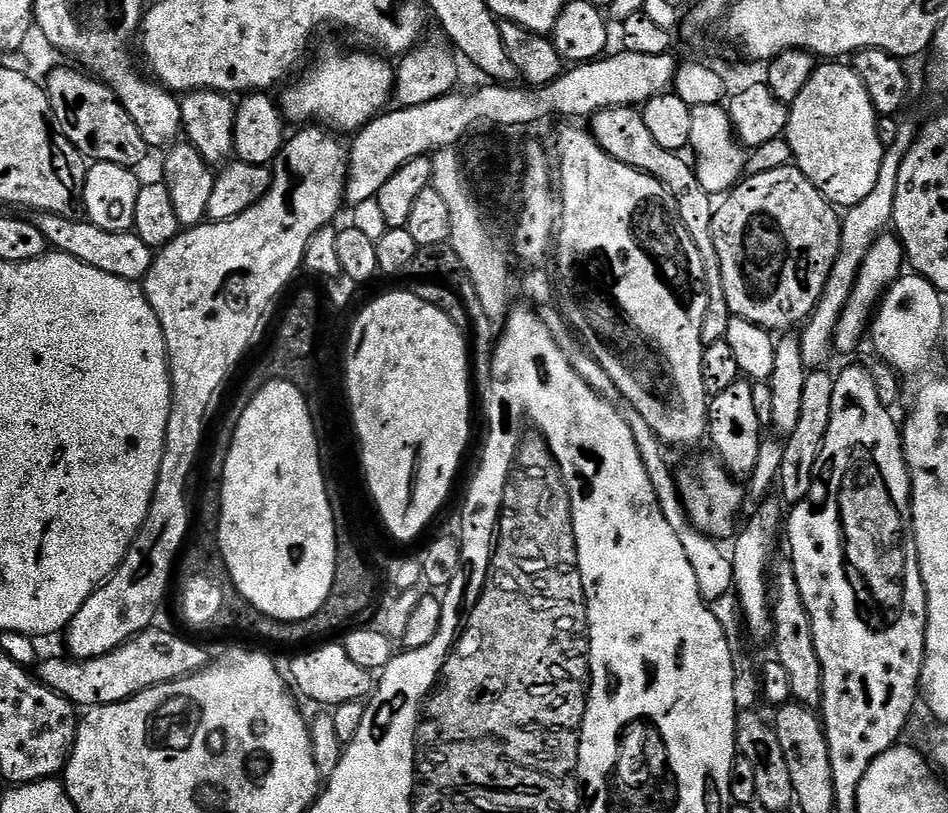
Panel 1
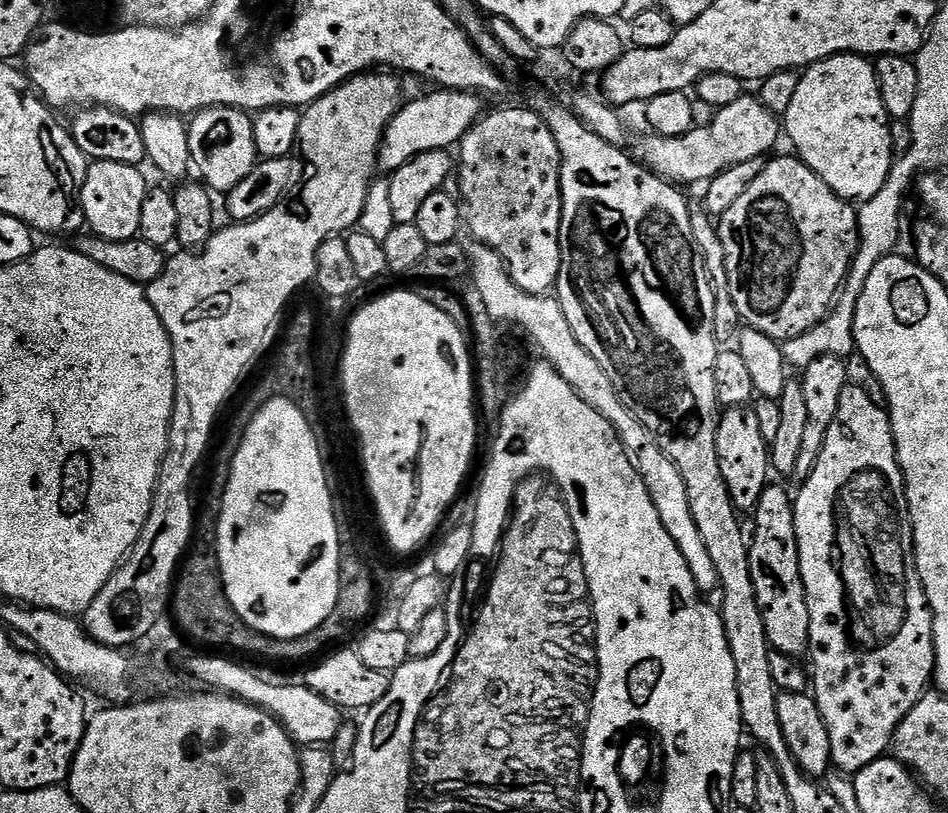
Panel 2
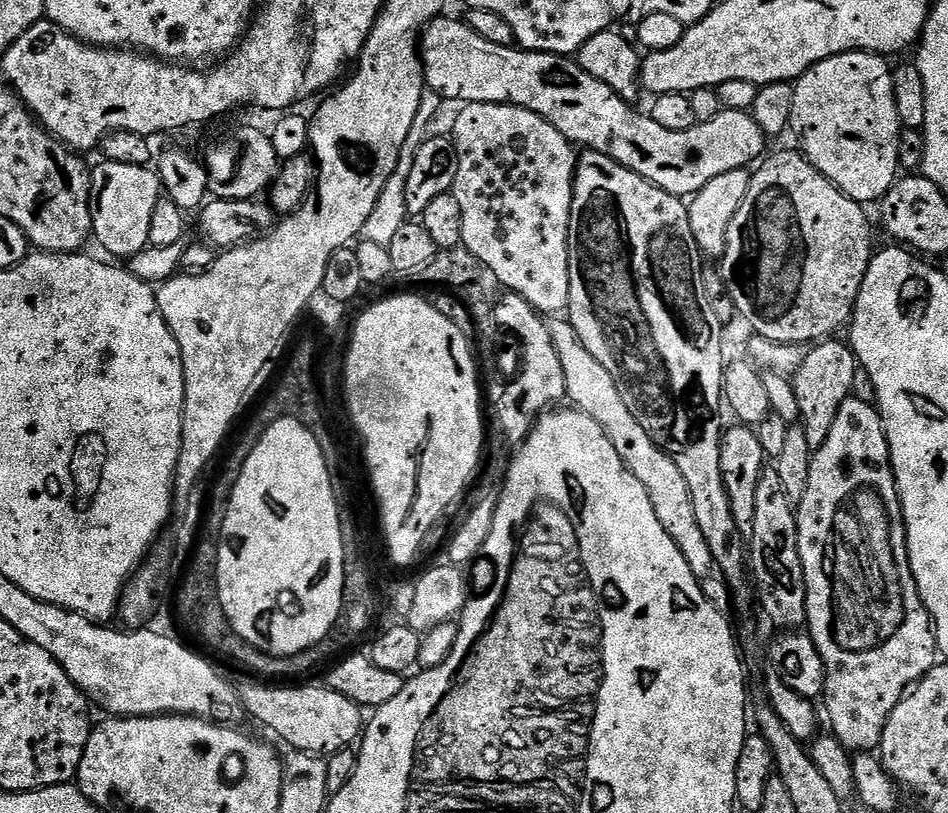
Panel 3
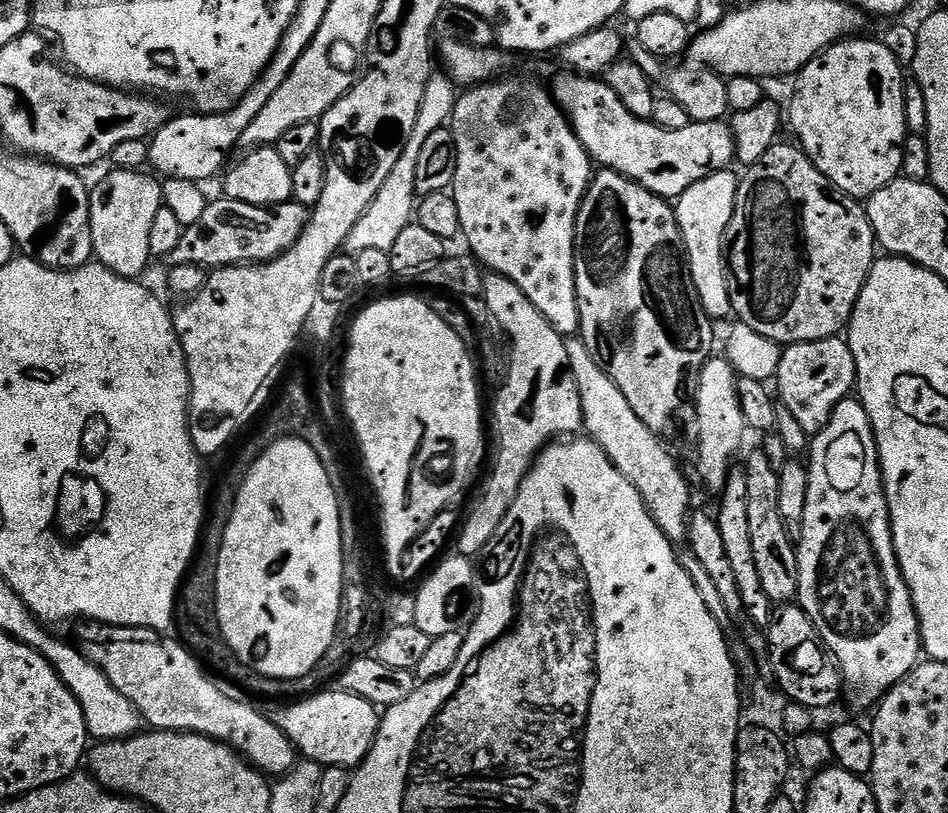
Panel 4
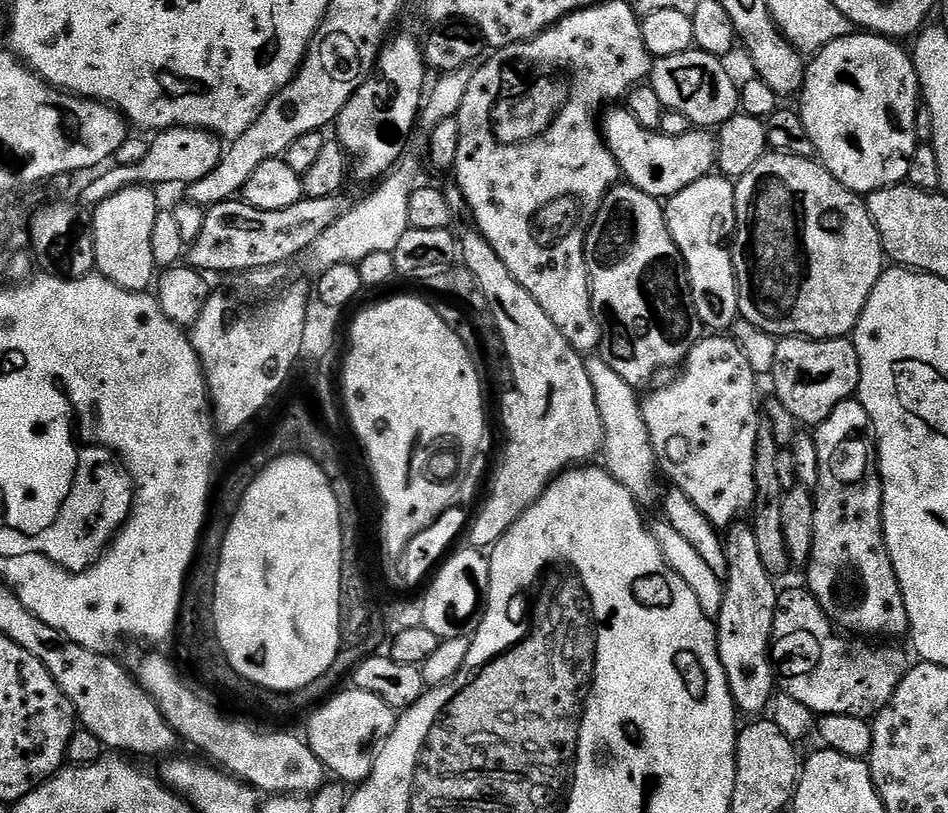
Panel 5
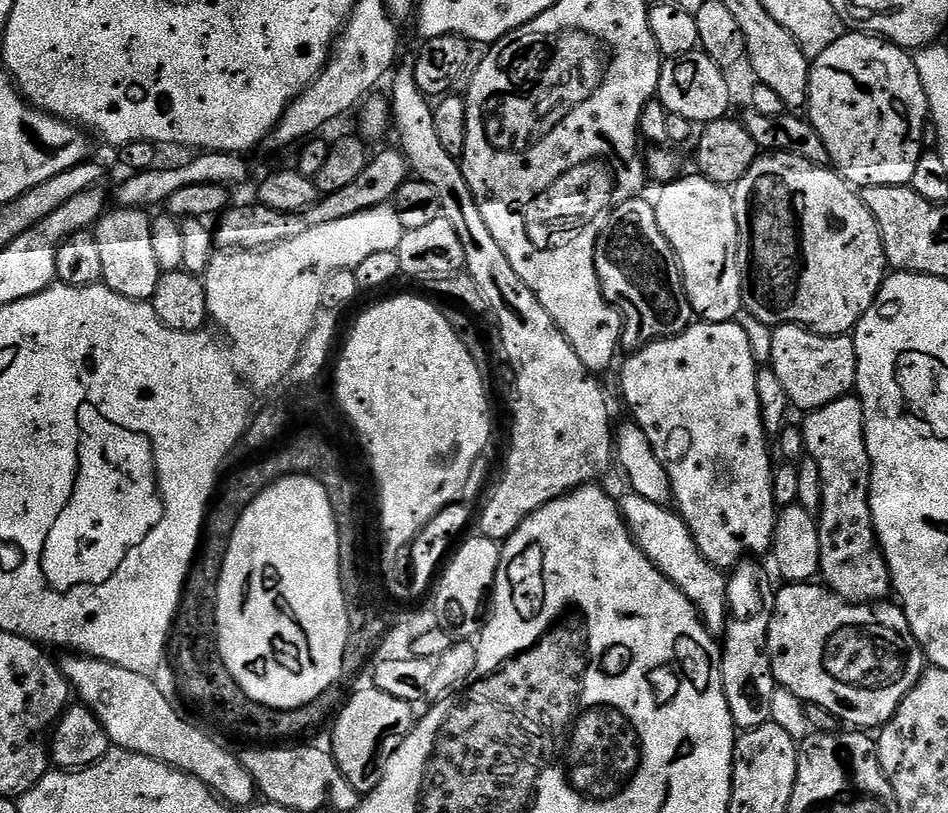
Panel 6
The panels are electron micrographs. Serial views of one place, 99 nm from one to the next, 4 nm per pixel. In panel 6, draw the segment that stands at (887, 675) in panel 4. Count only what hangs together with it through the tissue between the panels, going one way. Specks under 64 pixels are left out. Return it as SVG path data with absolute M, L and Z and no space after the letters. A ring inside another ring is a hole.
M849 394L830 402L826 406L816 408L803 417L802 431L808 447L807 455L818 462L818 470L822 470L824 483L824 507L819 517L820 525L820 570L822 580L832 591L837 592L843 600L851 604L870 604L883 601L884 596L893 591L892 575L888 572L888 563L880 548L880 540L876 537L876 527L872 521L870 510L870 478L872 463L866 450L864 437L864 408L855 395Z

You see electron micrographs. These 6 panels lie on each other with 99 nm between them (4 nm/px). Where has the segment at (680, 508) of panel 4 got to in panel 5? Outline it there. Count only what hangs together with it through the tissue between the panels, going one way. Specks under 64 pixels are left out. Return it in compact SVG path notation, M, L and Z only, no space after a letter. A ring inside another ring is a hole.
M599 354L589 355L587 359L585 359L584 365L586 366L586 374L590 378L590 386L594 390L596 409L600 415L602 430L604 431L602 460L605 460L603 463L606 465L607 472L609 472L619 484L626 486L626 490L630 490L630 494L635 498L637 504L647 506L647 504L653 503L652 505L655 505L658 500L658 492L656 496L656 476L658 477L656 451L652 449L650 434L646 430L646 422L640 409L642 400L639 395L636 397L637 389L633 387L633 385L628 384L626 378L621 378L613 368L606 366L606 362Z

